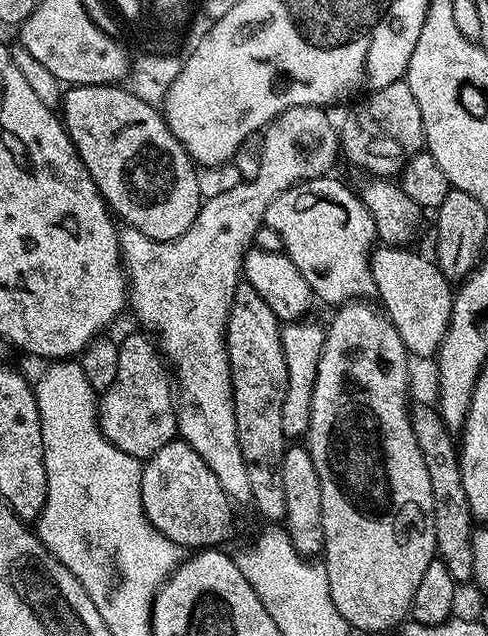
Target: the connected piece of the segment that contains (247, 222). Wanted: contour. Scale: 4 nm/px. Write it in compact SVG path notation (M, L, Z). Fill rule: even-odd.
M291 107L272 120L264 128L262 165L258 177L241 181L234 189L218 193L218 197L204 199L200 204L194 225L182 233L182 237L170 241L154 241L138 229L124 225L120 232L120 258L130 288L130 311L136 314L145 332L154 336L159 350L174 372L174 402L176 404L176 429L179 438L206 461L206 465L218 477L218 483L233 504L252 503L250 477L246 461L242 457L242 445L238 441L238 425L232 408L232 374L228 360L228 314L234 301L236 288L242 282L244 254L253 246L256 231L264 223L266 209L286 189L296 183L311 179L323 179L336 163L341 150L337 124L332 124L329 112L323 107Z

